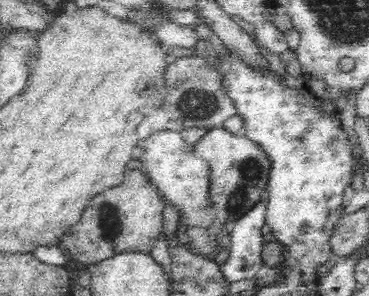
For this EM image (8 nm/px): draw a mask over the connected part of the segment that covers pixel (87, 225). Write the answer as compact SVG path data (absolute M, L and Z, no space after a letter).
M136 168L132 183L106 188L93 197L80 219L60 239L76 262L89 267L124 251L152 251L162 233L165 205L148 178Z

